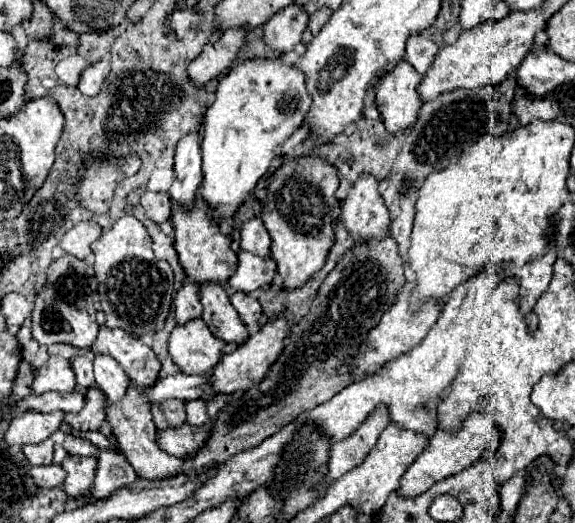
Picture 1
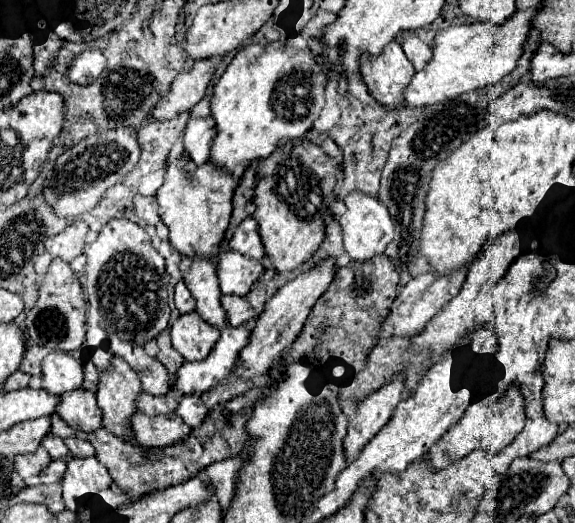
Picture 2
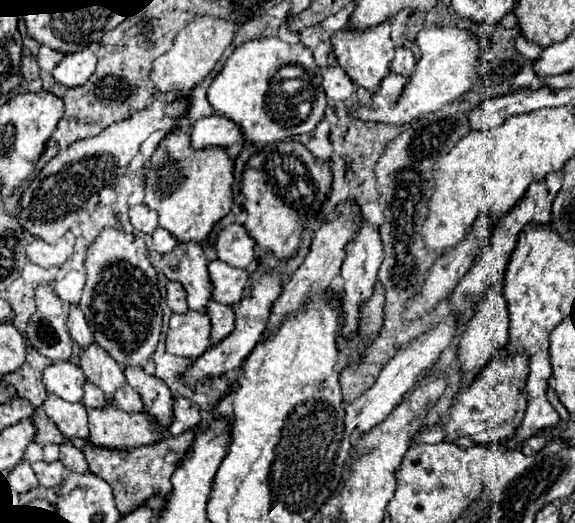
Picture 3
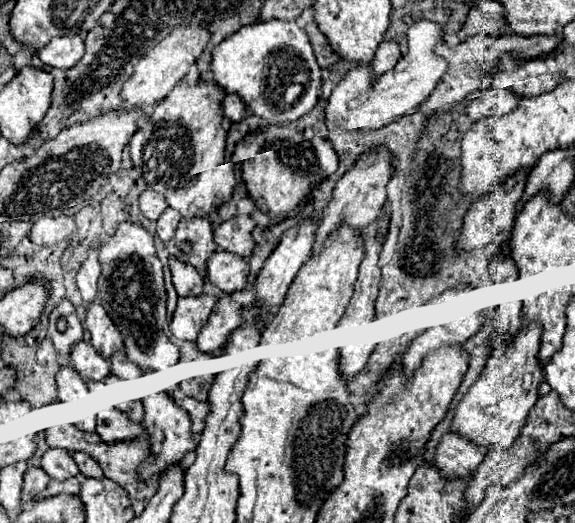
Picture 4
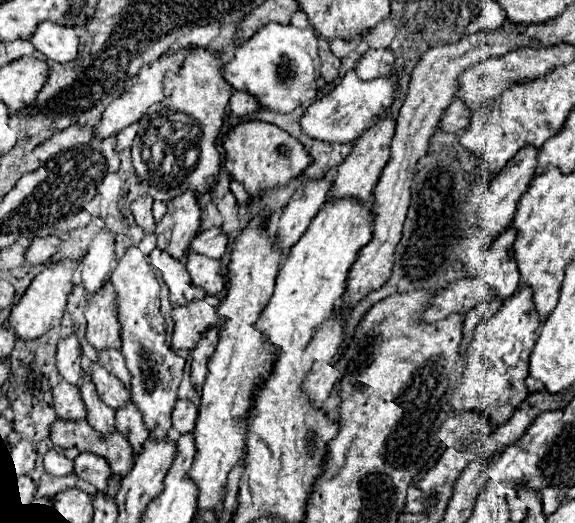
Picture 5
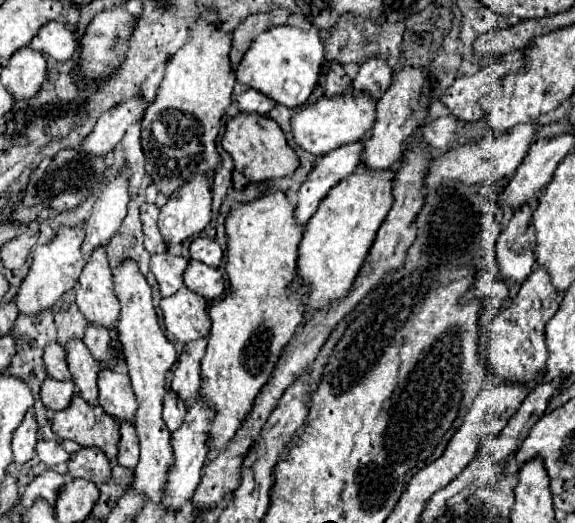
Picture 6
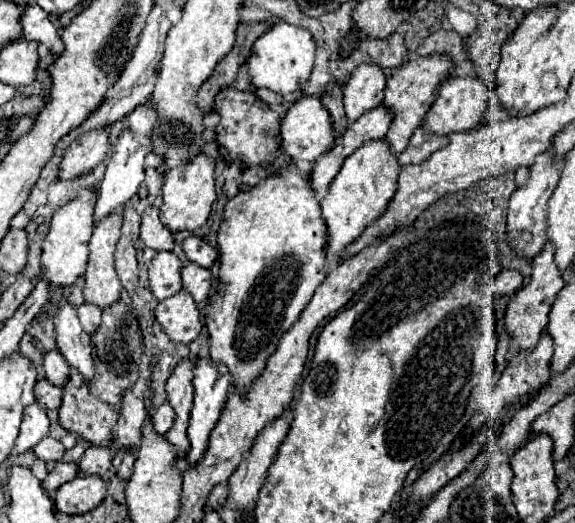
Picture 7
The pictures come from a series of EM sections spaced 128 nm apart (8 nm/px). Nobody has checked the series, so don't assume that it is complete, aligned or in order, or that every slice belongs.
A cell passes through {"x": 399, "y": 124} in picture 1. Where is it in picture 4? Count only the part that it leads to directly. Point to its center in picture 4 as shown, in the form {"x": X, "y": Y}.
{"x": 354, "y": 14}

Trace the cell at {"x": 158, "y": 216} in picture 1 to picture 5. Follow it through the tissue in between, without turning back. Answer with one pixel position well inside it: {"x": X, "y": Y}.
{"x": 142, "y": 209}

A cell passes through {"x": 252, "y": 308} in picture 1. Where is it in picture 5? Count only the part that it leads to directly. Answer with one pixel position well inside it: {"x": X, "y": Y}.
{"x": 206, "y": 348}

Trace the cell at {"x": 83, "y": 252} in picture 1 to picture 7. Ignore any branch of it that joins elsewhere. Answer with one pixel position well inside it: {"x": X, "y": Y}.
{"x": 11, "y": 257}

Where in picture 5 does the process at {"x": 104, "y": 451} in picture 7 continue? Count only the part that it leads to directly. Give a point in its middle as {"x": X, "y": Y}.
{"x": 90, "y": 467}

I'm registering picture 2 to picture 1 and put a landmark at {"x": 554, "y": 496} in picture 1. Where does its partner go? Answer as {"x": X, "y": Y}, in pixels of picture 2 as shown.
{"x": 554, "y": 496}

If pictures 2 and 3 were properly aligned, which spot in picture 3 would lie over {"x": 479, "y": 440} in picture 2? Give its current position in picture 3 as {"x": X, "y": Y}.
{"x": 484, "y": 433}

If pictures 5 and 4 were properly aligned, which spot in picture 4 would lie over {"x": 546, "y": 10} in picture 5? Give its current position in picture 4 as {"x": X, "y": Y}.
{"x": 544, "y": 15}

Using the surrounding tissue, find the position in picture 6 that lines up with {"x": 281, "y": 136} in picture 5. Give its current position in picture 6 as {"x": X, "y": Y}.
{"x": 287, "y": 141}

